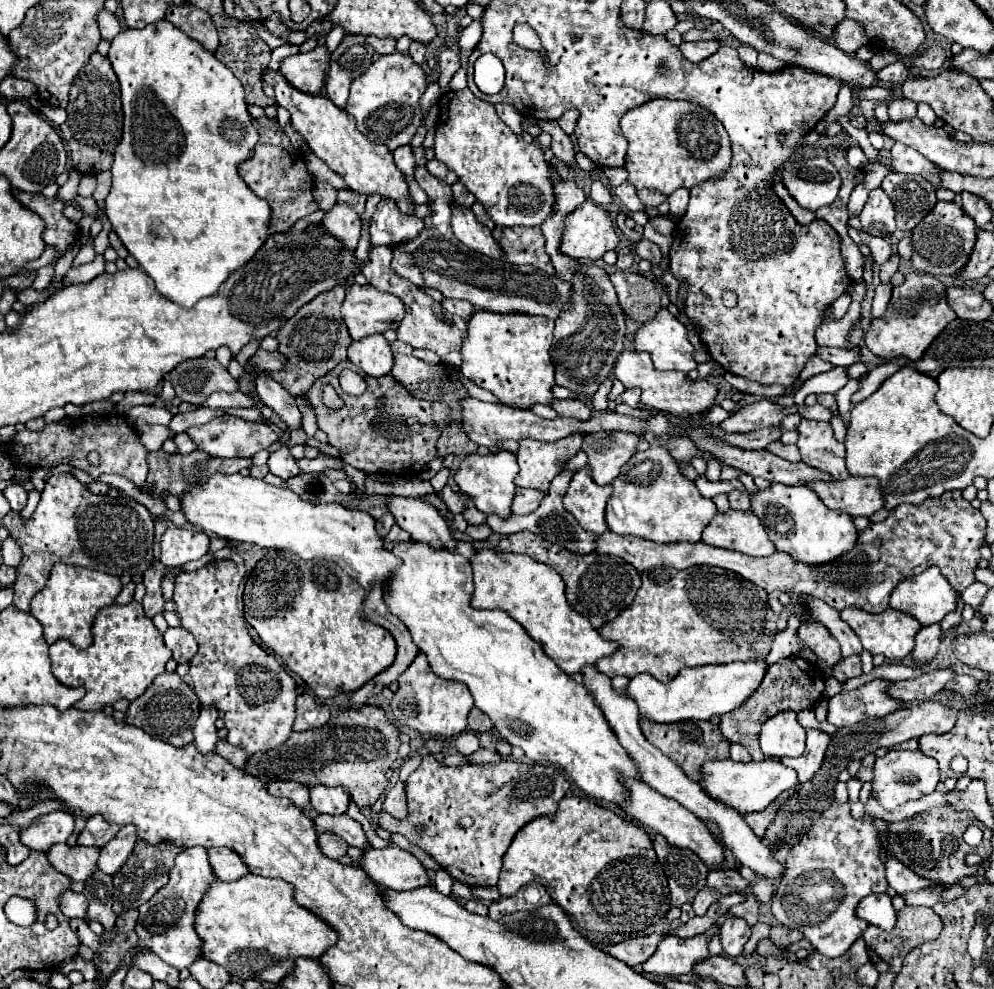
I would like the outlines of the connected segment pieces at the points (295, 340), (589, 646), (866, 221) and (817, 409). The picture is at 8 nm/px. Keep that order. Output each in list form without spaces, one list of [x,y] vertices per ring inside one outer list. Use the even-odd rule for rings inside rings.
[[[346,286],[322,292],[320,296],[304,304],[296,312],[296,316],[292,316],[292,320],[284,320],[284,324],[280,326],[278,350],[288,358],[288,364],[282,370],[272,372],[270,376],[276,382],[280,382],[292,396],[306,394],[316,378],[324,376],[326,372],[334,370],[342,360],[346,360],[346,350],[352,340],[340,314],[344,294],[346,294]]]
[[[480,550],[470,564],[474,570],[472,608],[500,608],[508,612],[566,674],[580,674],[586,664],[596,664],[596,660],[618,650],[616,642],[604,640],[588,618],[570,608],[564,594],[564,582],[552,568],[530,556],[498,556],[494,550]]]
[[[876,188],[870,192],[864,210],[860,212],[860,222],[862,230],[872,234],[872,236],[890,236],[896,230],[896,220],[894,220],[894,206],[888,200],[886,192],[882,188]]]
[[[800,400],[800,402],[794,403],[799,407],[799,414],[802,418],[818,420],[818,421],[830,421],[832,417],[832,413],[827,408],[824,408],[820,404],[816,404],[814,406],[807,406],[804,404],[804,400]]]

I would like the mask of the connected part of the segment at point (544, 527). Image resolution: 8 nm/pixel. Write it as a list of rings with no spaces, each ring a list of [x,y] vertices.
[[[578,452],[576,456],[572,456],[570,460],[568,460],[568,468],[564,470],[564,472],[560,472],[554,480],[552,480],[552,484],[550,484],[550,490],[548,490],[548,496],[544,498],[544,502],[538,506],[538,510],[534,510],[534,512],[530,512],[530,514],[524,514],[524,516],[510,516],[508,520],[502,520],[500,516],[488,516],[488,520],[486,520],[486,524],[494,530],[494,532],[498,532],[498,534],[514,534],[514,532],[520,532],[520,530],[530,530],[530,532],[534,532],[534,534],[540,534],[544,540],[548,540],[548,542],[556,542],[556,544],[560,544],[560,546],[564,546],[564,548],[568,548],[570,552],[576,552],[576,554],[588,554],[588,552],[594,552],[594,540],[596,540],[596,536],[592,534],[592,532],[586,532],[586,530],[582,530],[580,528],[580,524],[564,510],[564,506],[562,506],[562,496],[566,494],[566,488],[568,488],[568,484],[570,484],[570,478],[572,478],[572,474],[576,472],[576,470],[580,470],[582,466],[586,464],[586,454],[584,452]]]

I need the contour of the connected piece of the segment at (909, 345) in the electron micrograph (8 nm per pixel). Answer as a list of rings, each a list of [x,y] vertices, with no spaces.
[[[910,272],[902,286],[892,288],[892,298],[884,318],[876,320],[866,332],[866,348],[880,358],[906,356],[916,360],[924,354],[930,342],[956,318],[948,300],[944,298],[946,286],[936,278],[922,272]]]

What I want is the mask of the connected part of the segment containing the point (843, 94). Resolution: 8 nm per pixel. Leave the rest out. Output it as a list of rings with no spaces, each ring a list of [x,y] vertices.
[[[844,84],[843,87],[841,87],[837,96],[836,104],[828,112],[826,117],[815,127],[815,130],[819,135],[823,135],[825,129],[830,124],[836,122],[839,117],[845,116],[850,112],[850,110],[853,108],[852,91],[852,86],[848,86],[848,84]]]

